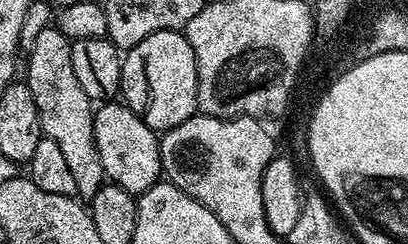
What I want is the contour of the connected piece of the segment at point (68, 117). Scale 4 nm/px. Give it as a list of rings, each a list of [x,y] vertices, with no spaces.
[[[55,25],[42,27],[33,36],[32,47],[28,50],[26,81],[34,96],[34,104],[38,104],[43,137],[58,144],[74,176],[76,194],[81,199],[91,200],[106,185],[106,175],[94,140],[94,102],[86,96],[82,84],[78,84],[72,59],[72,43],[73,39],[66,37]]]

